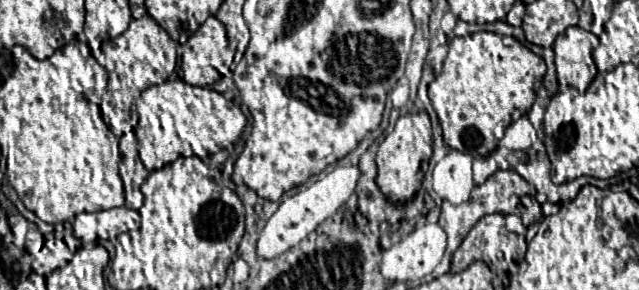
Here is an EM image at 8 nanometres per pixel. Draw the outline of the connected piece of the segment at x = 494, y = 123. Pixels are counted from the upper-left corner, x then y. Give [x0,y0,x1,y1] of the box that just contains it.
[428,31,546,157]

